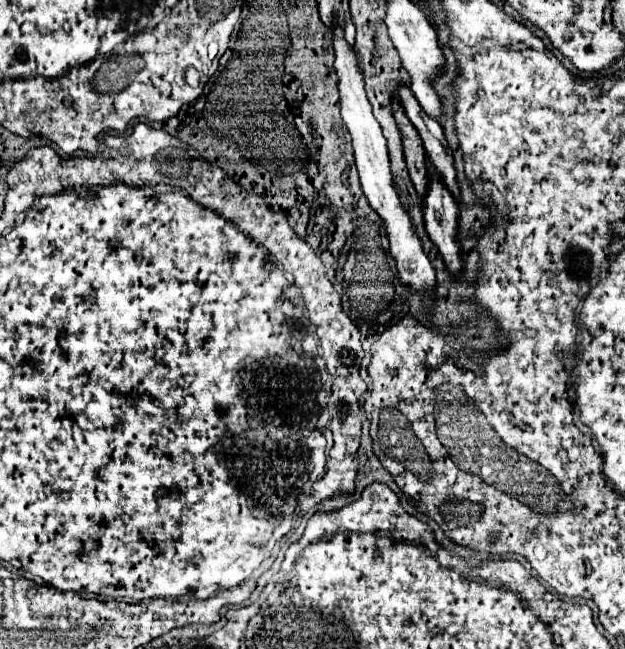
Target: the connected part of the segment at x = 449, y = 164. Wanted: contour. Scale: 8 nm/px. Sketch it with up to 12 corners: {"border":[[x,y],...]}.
{"border":[[410,86],[400,88],[406,116],[424,140],[428,160],[460,204],[452,150],[442,126],[426,116]]}

